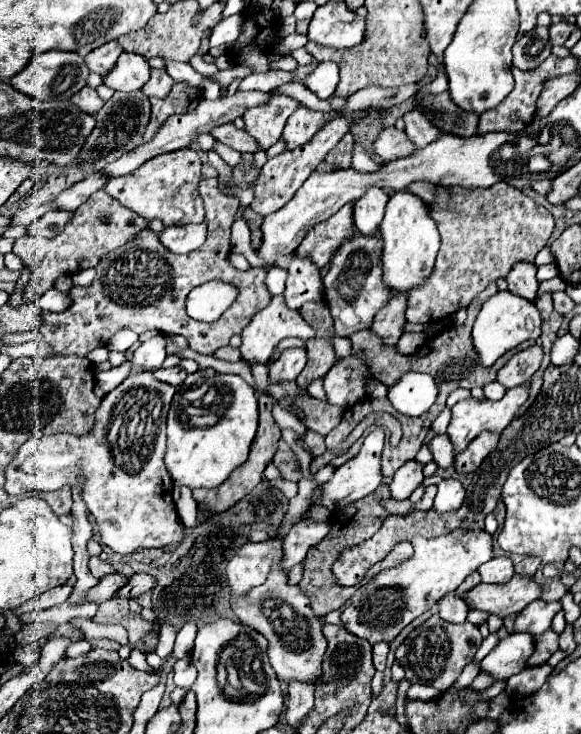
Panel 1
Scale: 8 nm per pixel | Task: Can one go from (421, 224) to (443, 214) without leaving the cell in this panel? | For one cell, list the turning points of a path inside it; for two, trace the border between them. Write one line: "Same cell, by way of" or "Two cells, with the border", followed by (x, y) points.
Two cells, with the border (408, 293), (415, 286), (421, 286), (429, 278), (441, 245), (438, 226), (434, 218), (431, 218), (429, 204)

